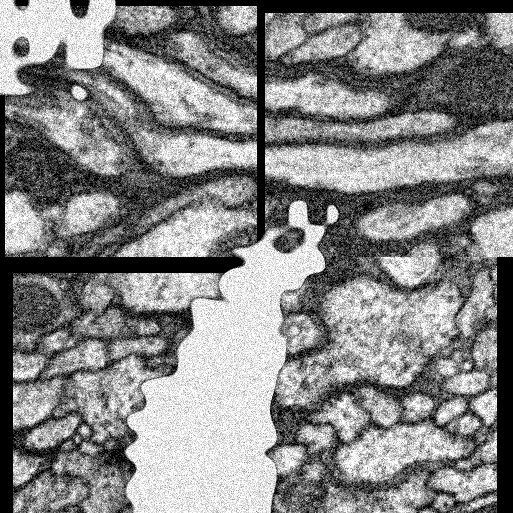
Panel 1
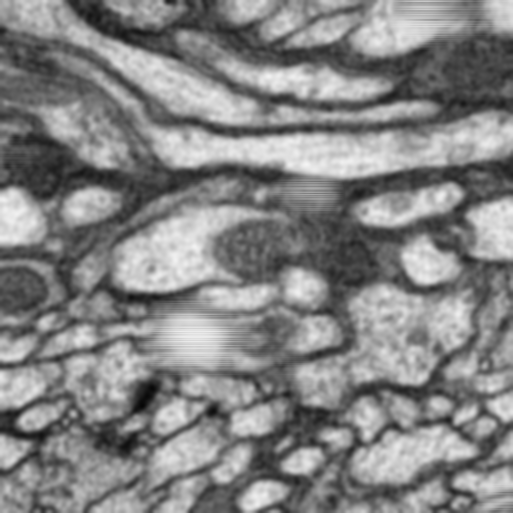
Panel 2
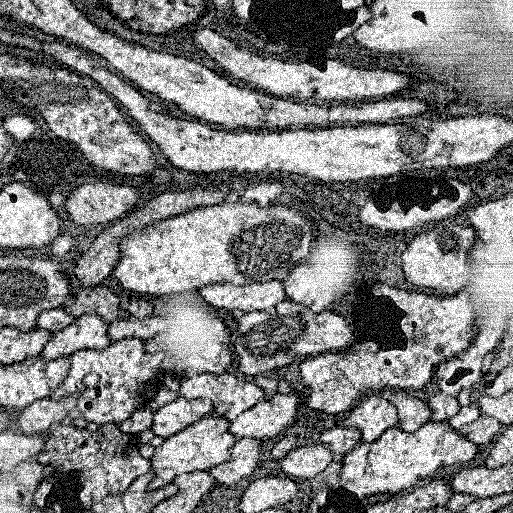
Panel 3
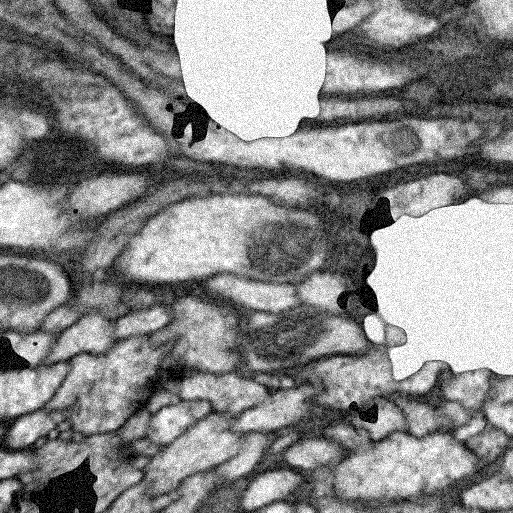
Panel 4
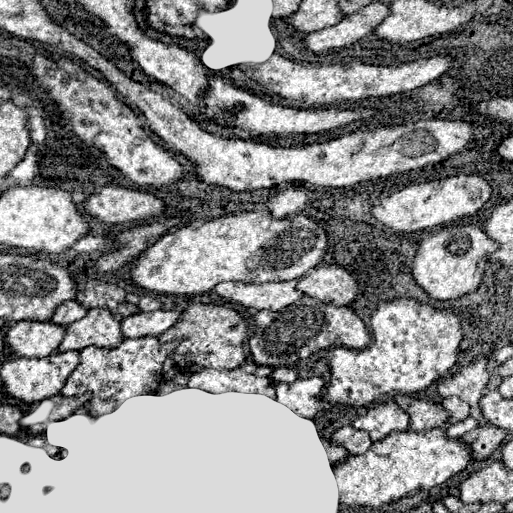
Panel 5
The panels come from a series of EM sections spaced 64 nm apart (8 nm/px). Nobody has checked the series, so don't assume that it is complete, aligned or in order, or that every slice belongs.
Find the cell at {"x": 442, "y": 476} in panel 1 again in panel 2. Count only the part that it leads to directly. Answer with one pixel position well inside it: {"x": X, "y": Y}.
{"x": 483, "y": 486}

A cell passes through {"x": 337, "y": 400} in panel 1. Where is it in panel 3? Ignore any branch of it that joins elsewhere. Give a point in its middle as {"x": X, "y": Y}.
{"x": 372, "y": 416}

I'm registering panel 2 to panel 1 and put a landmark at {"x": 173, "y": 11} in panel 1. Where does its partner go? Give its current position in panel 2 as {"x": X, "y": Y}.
{"x": 168, "y": 6}

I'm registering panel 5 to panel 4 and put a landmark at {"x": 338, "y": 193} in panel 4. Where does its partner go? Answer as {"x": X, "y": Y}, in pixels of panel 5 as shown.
{"x": 330, "y": 198}

